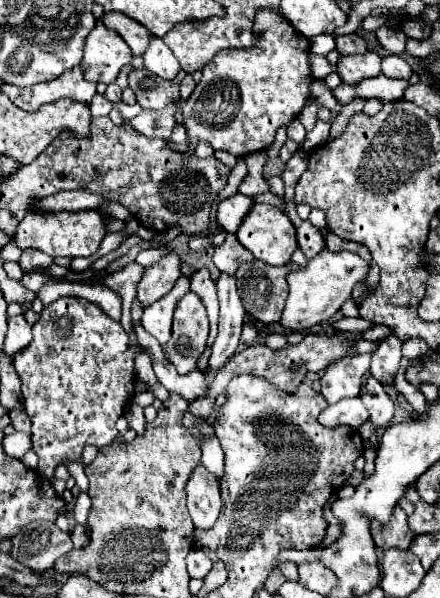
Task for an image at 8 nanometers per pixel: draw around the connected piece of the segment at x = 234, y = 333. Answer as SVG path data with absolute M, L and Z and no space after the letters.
M220 274L216 286L220 300L220 322L218 322L218 336L212 344L212 356L208 368L222 368L234 356L240 344L240 332L246 314L238 296L234 274Z

